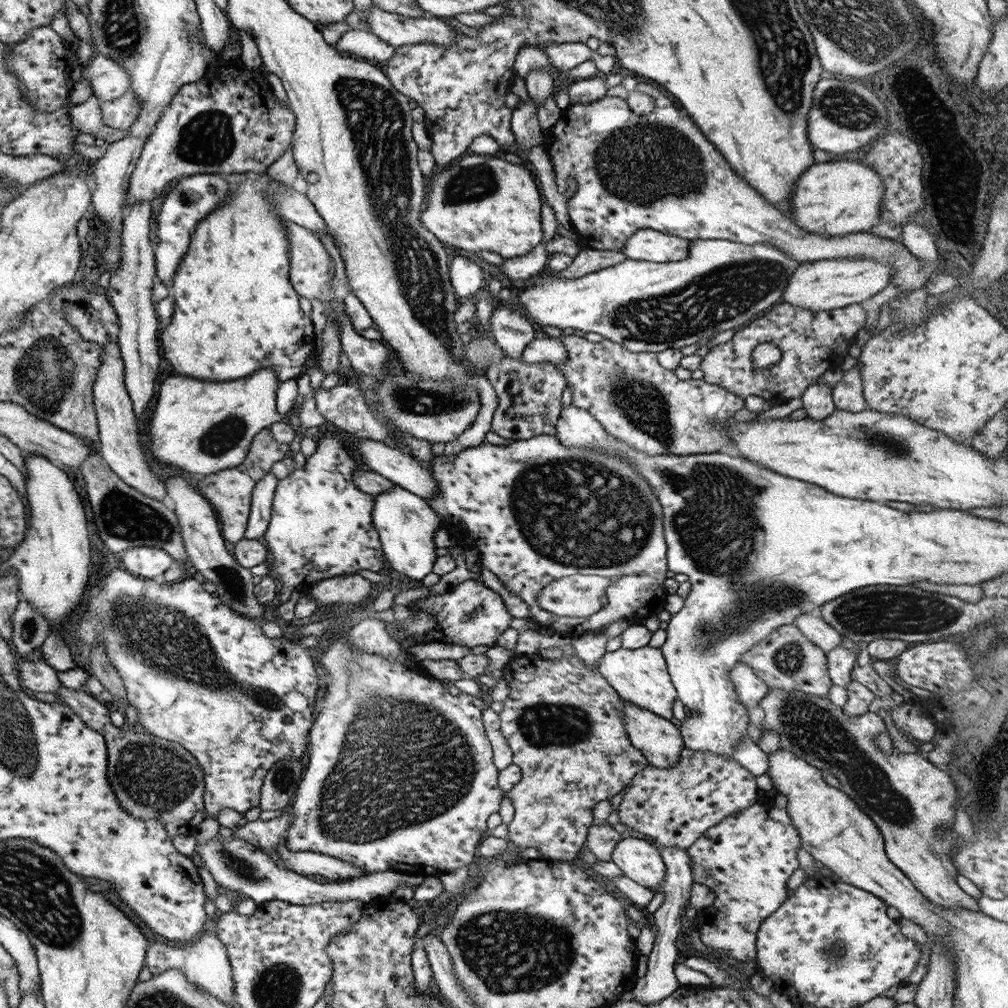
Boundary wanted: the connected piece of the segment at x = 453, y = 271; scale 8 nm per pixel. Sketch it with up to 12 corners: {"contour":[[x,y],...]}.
{"contour":[[460,255],[448,263],[454,294],[475,295],[483,284],[481,268]]}

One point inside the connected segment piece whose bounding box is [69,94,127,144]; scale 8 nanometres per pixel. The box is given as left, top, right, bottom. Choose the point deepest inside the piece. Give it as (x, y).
(85, 118)

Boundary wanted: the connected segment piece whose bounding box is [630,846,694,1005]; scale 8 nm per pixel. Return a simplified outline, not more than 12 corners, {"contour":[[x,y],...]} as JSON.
{"contour":[[657,846],[665,866],[652,913],[654,943],[630,990],[644,1005],[679,985],[675,938],[687,923],[693,863],[685,848]]}

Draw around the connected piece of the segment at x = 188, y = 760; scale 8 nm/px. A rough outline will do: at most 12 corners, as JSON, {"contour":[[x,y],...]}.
{"contour":[[60,685],[104,738],[123,810],[187,835],[203,773],[176,742],[110,724],[109,706]]}

